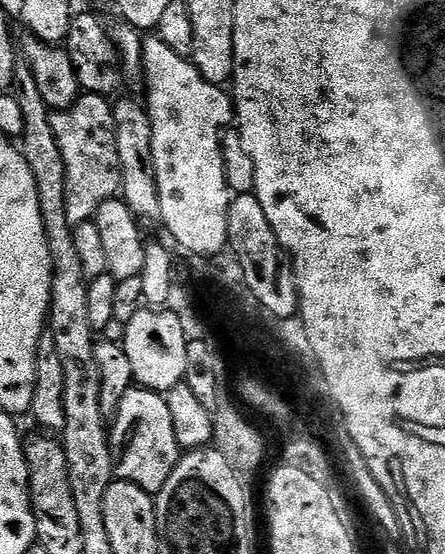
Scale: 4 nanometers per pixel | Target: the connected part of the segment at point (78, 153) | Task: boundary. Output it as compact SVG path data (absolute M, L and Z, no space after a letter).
M83 92L72 107L53 110L50 123L60 155L64 157L64 215L68 215L68 223L72 227L93 221L100 203L115 200L122 187L120 155L116 155L113 104L103 94Z

